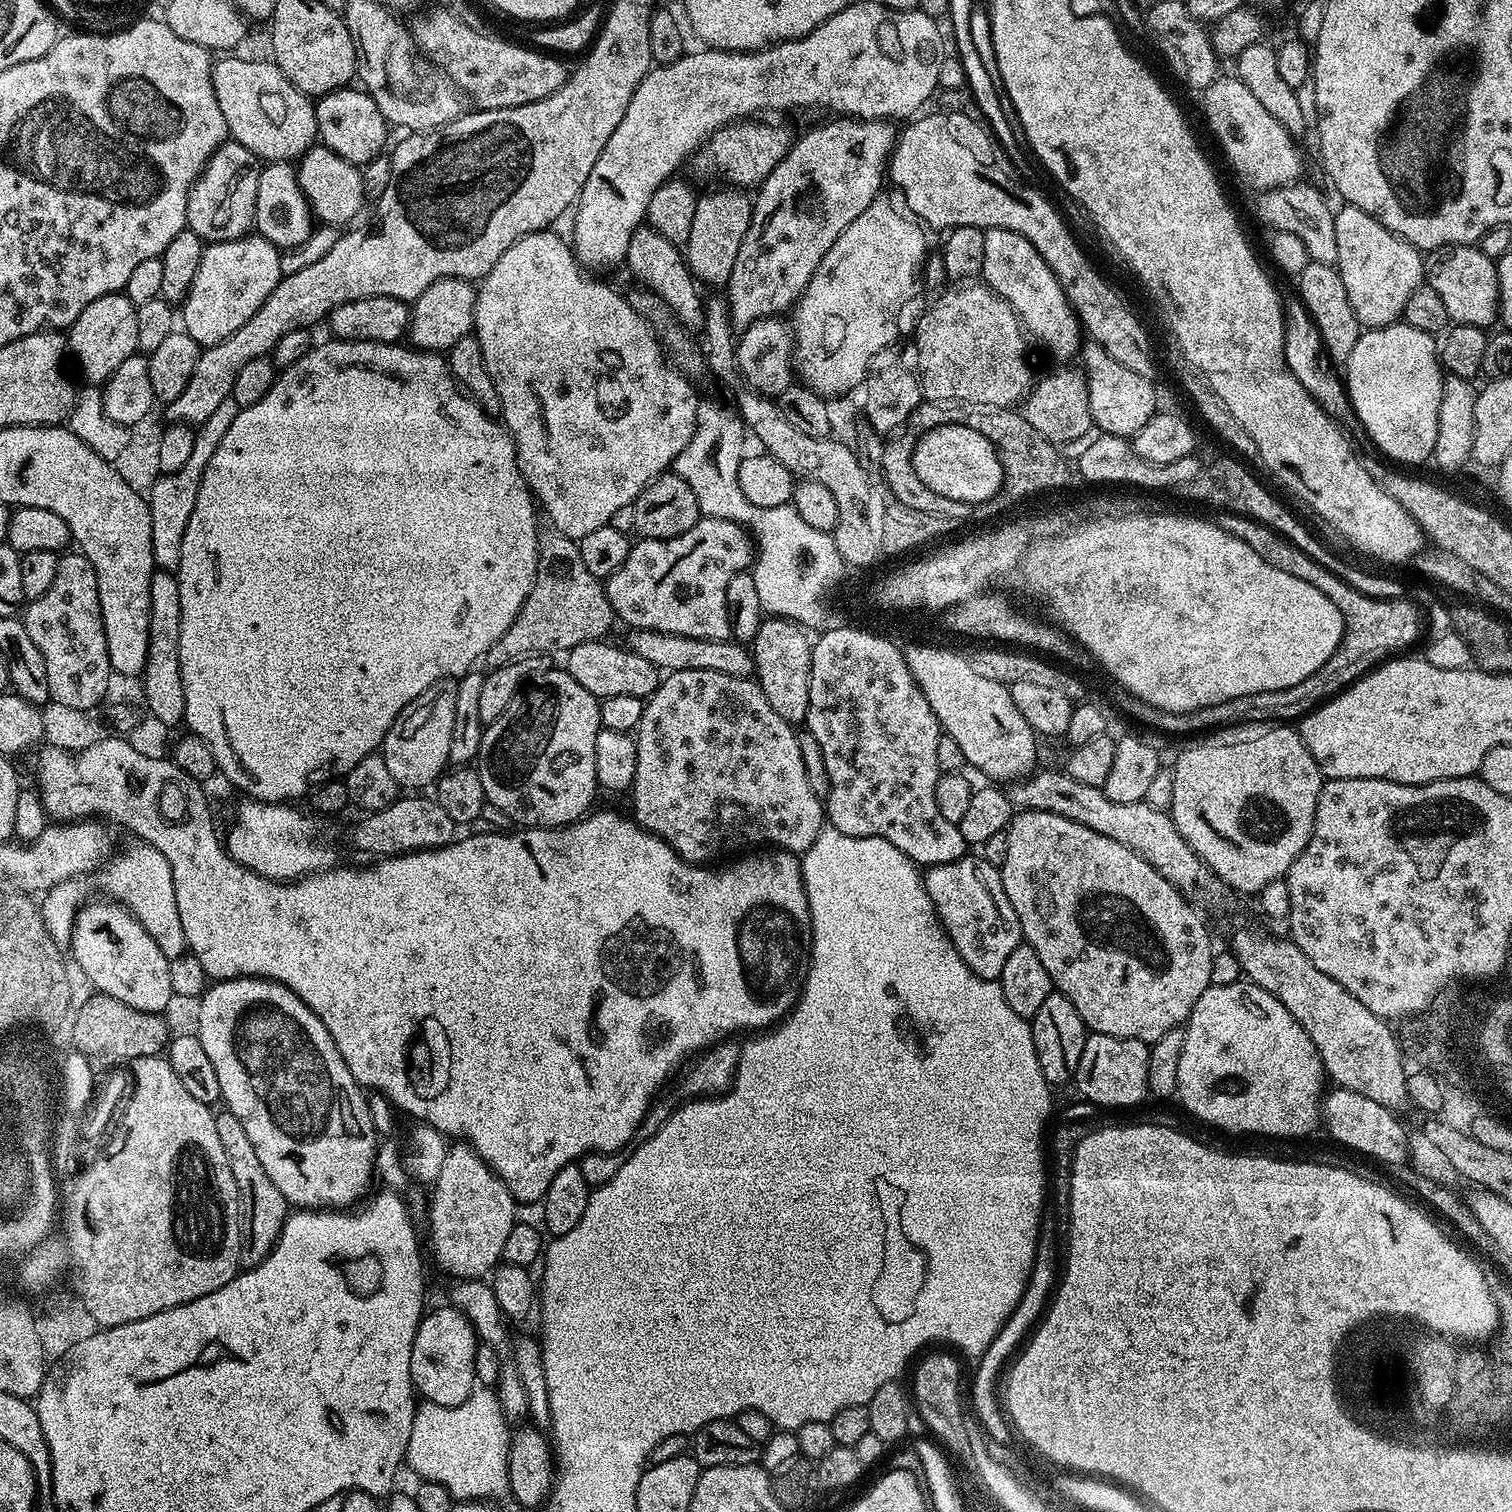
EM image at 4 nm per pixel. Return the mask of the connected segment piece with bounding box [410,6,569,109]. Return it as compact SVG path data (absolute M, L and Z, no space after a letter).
M439 6L433 9L433 12L418 17L410 24L412 40L431 63L446 69L465 97L476 99L477 109L513 108L538 102L554 94L554 90L558 90L568 79L569 69L564 68L560 61L563 59L531 46L523 48L520 44L487 36L463 24L464 20L459 15L448 13Z

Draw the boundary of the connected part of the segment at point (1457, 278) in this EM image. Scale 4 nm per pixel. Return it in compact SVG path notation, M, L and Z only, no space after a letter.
M1451 244L1424 256L1424 279L1442 297L1452 324L1469 324L1488 330L1500 315L1500 287L1496 261L1486 258L1478 246Z

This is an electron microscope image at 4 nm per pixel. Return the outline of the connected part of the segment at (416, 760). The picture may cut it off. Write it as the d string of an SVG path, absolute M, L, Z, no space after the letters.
M445 678L434 682L414 702L410 702L398 714L390 726L382 745L382 755L390 774L394 774L397 785L404 790L424 790L435 785L449 767L450 733L454 730L454 698L457 681Z

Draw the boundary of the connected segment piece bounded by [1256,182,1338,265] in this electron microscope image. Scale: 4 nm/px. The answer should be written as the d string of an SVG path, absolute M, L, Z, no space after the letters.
M1305 182L1288 184L1285 188L1269 188L1257 202L1260 216L1269 224L1269 229L1277 232L1298 234L1308 251L1309 261L1317 264L1335 265L1338 258L1338 241L1334 238L1334 208L1324 201L1324 196L1316 188Z

